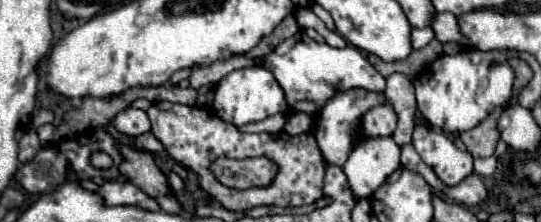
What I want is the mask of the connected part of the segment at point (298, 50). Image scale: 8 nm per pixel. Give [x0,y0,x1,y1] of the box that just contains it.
[261,30,385,112]

